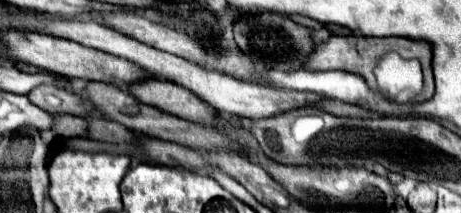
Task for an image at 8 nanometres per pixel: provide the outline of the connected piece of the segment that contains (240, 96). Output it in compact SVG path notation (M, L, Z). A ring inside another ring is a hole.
M71 20L55 22L55 26L51 26L51 30L47 30L47 34L61 36L61 38L71 38L75 42L83 42L85 46L91 46L91 48L97 48L97 50L107 50L109 54L139 62L151 74L167 76L167 80L175 82L175 84L181 84L187 90L193 90L195 94L199 94L199 98L205 98L205 102L211 102L211 106L215 106L217 110L223 110L225 114L239 116L239 118L249 118L249 120L271 118L271 116L277 116L277 114L283 114L283 112L289 112L289 110L295 110L295 108L303 108L307 104L315 104L315 102L325 100L323 94L263 86L263 84L255 84L255 82L237 80L229 74L221 74L221 72L215 72L215 70L199 68L197 64L193 64L185 58L173 56L169 52L161 52L161 50L151 48L147 44L135 42L133 38L123 38L121 34L115 34L115 30L107 30L103 24L97 24L93 20L89 20L89 22L71 22Z

